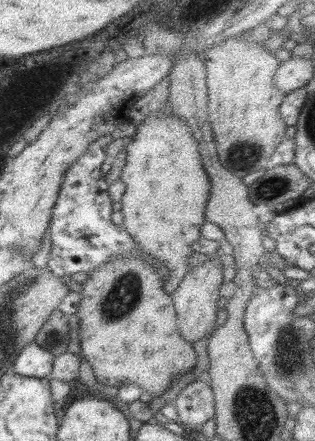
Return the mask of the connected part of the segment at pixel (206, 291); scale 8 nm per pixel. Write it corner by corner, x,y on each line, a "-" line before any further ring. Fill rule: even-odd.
214,253
208,255
208,259
205,262
200,267
190,268
176,289
169,294
175,309
179,334
191,344
204,337
208,331
211,330
211,333
214,331
213,325
216,319
216,311
219,309
216,302
220,298
220,284
223,283
220,257

